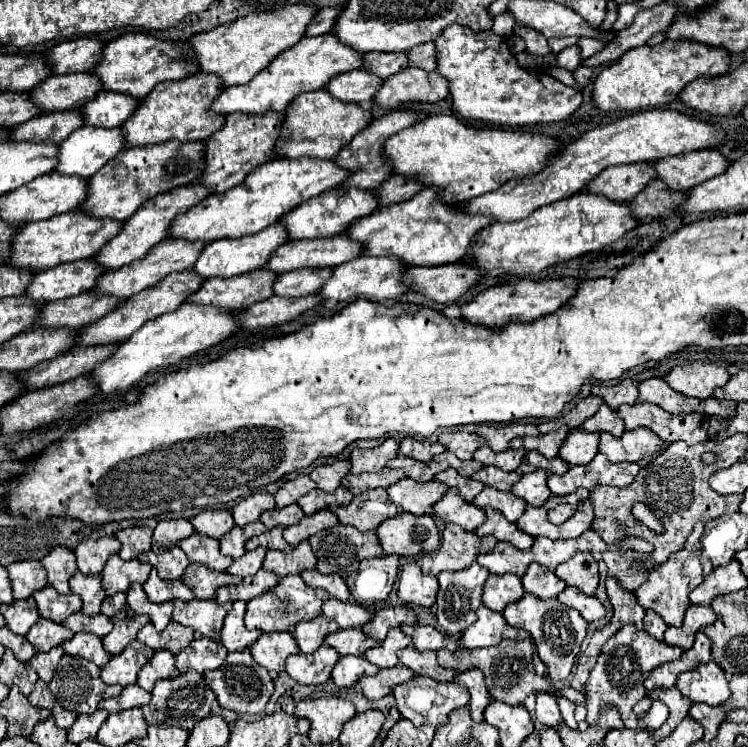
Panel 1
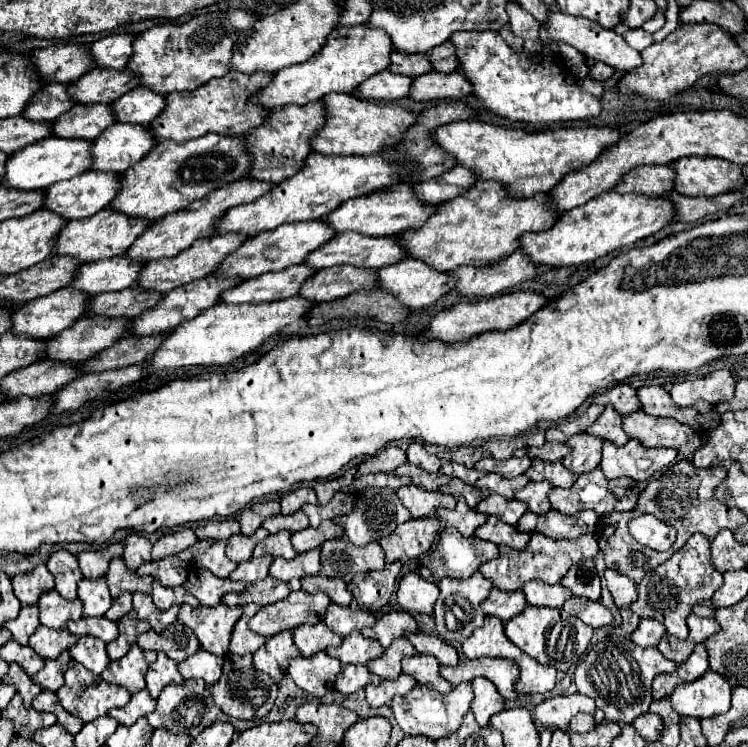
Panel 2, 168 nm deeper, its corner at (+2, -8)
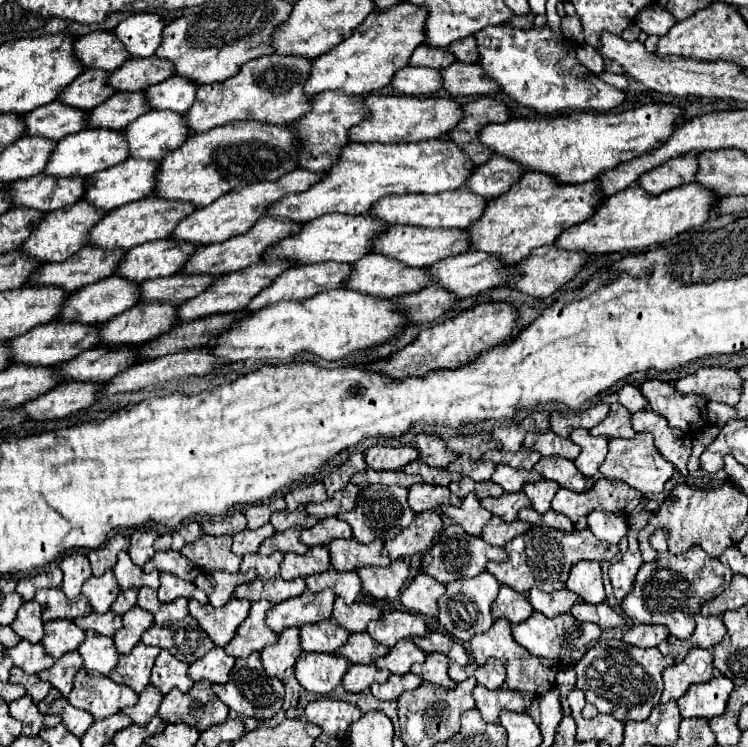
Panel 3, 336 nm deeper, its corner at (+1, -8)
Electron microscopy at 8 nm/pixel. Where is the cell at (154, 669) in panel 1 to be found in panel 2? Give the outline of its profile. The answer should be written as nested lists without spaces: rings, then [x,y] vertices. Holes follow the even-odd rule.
[[[163,652],[157,654],[157,660],[149,666],[149,672],[145,676],[147,680],[147,690],[151,696],[159,696],[161,688],[169,686],[169,684],[183,684],[183,676],[177,670],[177,662],[167,658]]]

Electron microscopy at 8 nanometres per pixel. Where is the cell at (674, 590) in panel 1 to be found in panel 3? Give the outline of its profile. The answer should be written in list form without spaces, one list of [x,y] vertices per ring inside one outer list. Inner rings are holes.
[[[692,546],[690,550],[682,552],[682,554],[670,554],[666,552],[658,552],[656,560],[652,562],[644,562],[634,578],[634,588],[632,592],[622,600],[622,610],[624,614],[634,622],[634,624],[662,624],[670,630],[670,634],[674,638],[688,638],[692,636],[696,624],[694,624],[694,616],[698,614],[700,606],[708,600],[702,594],[696,592],[694,588],[694,580],[696,574],[702,568],[712,568],[718,574],[724,576],[724,584],[730,582],[732,572],[726,564],[722,564],[716,558],[710,558],[700,546]]]

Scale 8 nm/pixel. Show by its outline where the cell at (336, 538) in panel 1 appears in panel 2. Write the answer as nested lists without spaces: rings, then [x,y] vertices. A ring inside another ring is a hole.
[[[335,538],[321,544],[321,574],[351,582],[357,572],[383,570],[385,554],[379,542],[355,546],[347,538]]]

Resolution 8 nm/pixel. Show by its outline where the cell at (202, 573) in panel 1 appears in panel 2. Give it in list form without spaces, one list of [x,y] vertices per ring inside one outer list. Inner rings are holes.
[[[197,570],[195,576],[183,584],[183,588],[191,592],[201,606],[217,606],[223,594],[245,590],[245,582],[233,582],[229,578],[217,578],[207,570]]]

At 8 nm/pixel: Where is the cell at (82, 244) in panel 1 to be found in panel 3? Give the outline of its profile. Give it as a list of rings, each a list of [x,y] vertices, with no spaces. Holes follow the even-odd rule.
[[[144,198],[140,202],[124,204],[112,212],[108,212],[90,232],[90,244],[102,250],[124,250],[128,252],[134,246],[140,246],[144,242],[154,242],[160,238],[166,238],[174,232],[180,220],[190,216],[196,210],[194,204],[184,204],[178,200],[164,200],[164,198]]]

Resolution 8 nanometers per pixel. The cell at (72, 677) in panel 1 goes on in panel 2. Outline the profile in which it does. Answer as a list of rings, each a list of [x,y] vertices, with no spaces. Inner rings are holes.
[[[71,660],[65,672],[65,684],[57,690],[57,698],[67,712],[87,724],[105,716],[111,708],[125,706],[131,694],[125,688],[107,684],[101,676],[95,676]]]

